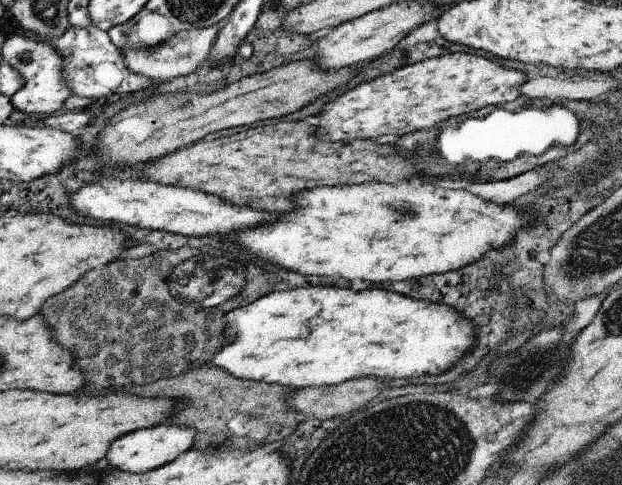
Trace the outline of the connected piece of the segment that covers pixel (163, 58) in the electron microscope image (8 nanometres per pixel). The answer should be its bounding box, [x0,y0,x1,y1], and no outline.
[123,28,215,83]

